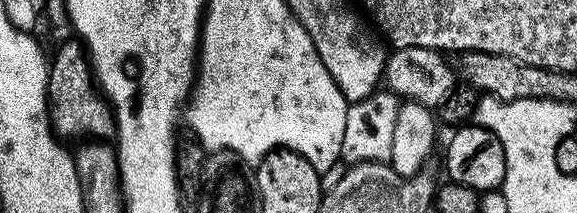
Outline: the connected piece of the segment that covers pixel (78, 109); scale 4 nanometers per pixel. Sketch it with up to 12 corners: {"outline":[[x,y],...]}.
{"outline":[[80,41],[47,70],[47,118],[64,141],[114,133]]}

